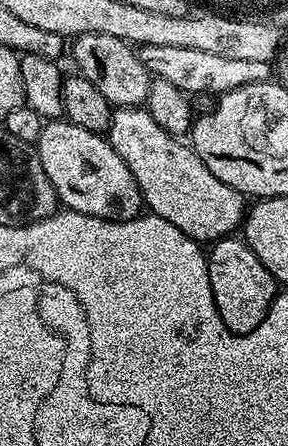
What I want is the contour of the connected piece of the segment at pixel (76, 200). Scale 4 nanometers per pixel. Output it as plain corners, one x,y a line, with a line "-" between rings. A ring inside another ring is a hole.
67,119
49,120
34,148
42,159
42,171
46,179
50,179
64,209
107,221
129,221
141,216
144,197
130,167
126,167
122,155
114,151
107,136
86,131
86,127

